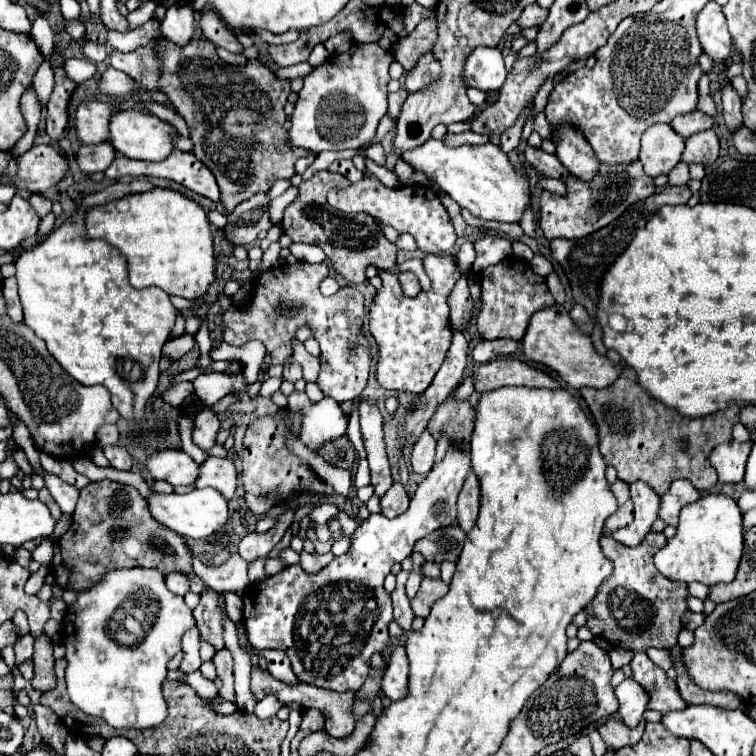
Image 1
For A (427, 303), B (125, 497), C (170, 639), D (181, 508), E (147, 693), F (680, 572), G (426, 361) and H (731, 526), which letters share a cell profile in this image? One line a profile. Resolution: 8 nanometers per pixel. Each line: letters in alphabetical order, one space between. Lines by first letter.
A G
B
C E
D
F H

